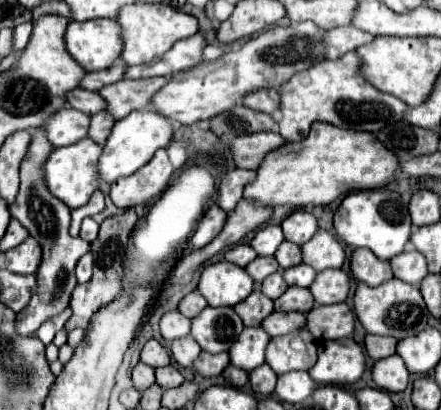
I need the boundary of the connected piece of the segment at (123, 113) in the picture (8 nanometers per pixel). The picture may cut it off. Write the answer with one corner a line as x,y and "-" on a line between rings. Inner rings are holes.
149,77
149,79
123,79
113,85
107,85
99,95
107,101
107,111
115,117
127,117
135,109
149,107
153,95
167,83
167,77

